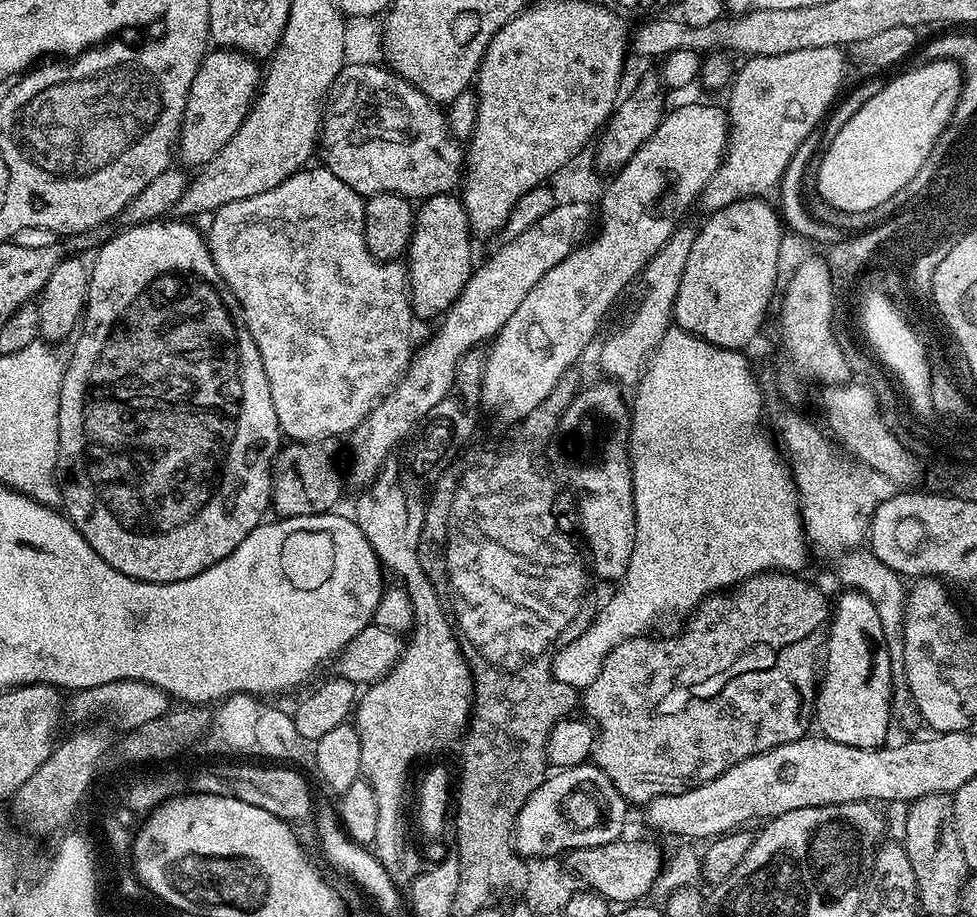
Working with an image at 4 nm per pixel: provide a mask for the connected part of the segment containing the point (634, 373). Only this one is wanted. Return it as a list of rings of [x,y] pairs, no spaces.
[[[677,227],[672,237],[650,258],[644,267],[642,281],[644,289],[640,292],[640,301],[632,308],[632,313],[613,330],[608,341],[600,348],[600,368],[609,381],[621,386],[639,385],[648,361],[662,342],[673,323],[672,304],[678,294],[678,282],[682,282],[682,270],[686,270],[686,258],[690,258],[690,246],[694,246],[697,229]]]

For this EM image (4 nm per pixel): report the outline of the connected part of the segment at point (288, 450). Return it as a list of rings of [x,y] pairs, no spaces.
[[[335,439],[331,440],[310,440],[307,442],[288,442],[281,447],[280,451],[276,453],[276,460],[272,464],[272,499],[270,501],[271,507],[276,508],[275,515],[283,518],[285,516],[317,516],[323,512],[331,512],[337,506],[336,503],[340,500],[340,478],[342,482],[342,472],[336,469],[336,444]]]

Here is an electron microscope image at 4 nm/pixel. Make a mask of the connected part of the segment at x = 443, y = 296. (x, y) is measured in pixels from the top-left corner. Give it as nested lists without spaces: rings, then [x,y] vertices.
[[[459,195],[432,196],[415,209],[416,223],[412,241],[408,243],[406,267],[408,269],[408,295],[412,302],[412,315],[424,320],[431,316],[443,317],[462,294],[472,276],[472,240],[468,215]]]

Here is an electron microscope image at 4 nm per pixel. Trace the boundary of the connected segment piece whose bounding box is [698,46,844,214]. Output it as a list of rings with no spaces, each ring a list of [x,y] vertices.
[[[818,46],[814,50],[794,50],[790,54],[773,56],[753,56],[743,61],[744,65],[735,69],[727,89],[726,111],[730,125],[728,151],[724,161],[718,166],[710,182],[699,197],[699,207],[711,214],[730,206],[739,200],[764,198],[768,191],[779,189],[780,181],[795,152],[807,136],[821,127],[830,109],[841,95],[844,84],[844,56],[840,48]]]

